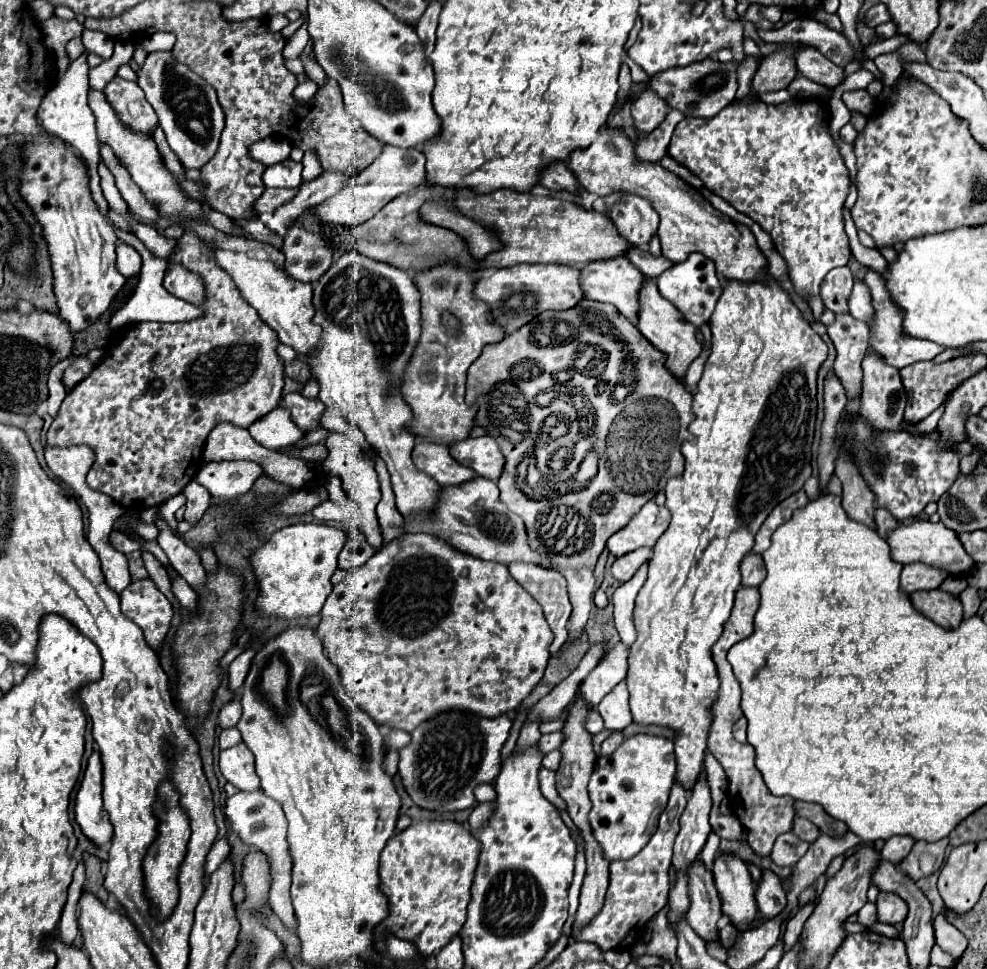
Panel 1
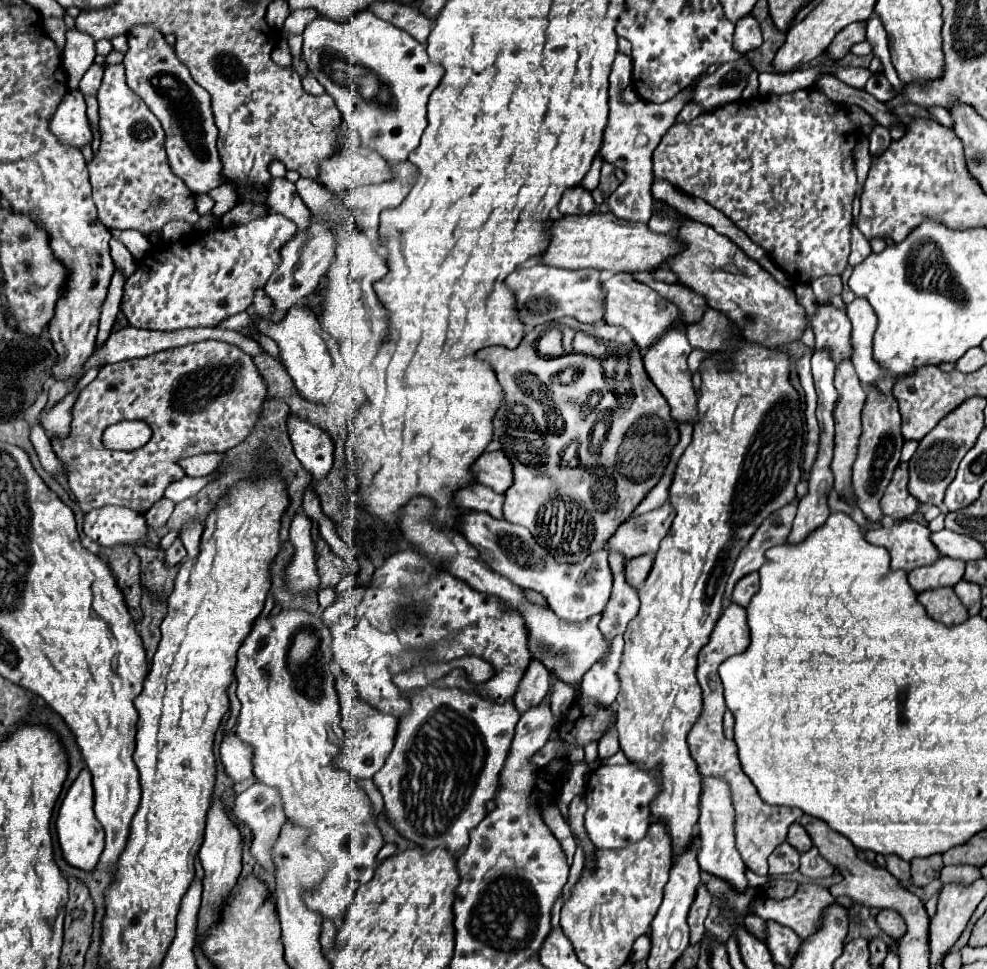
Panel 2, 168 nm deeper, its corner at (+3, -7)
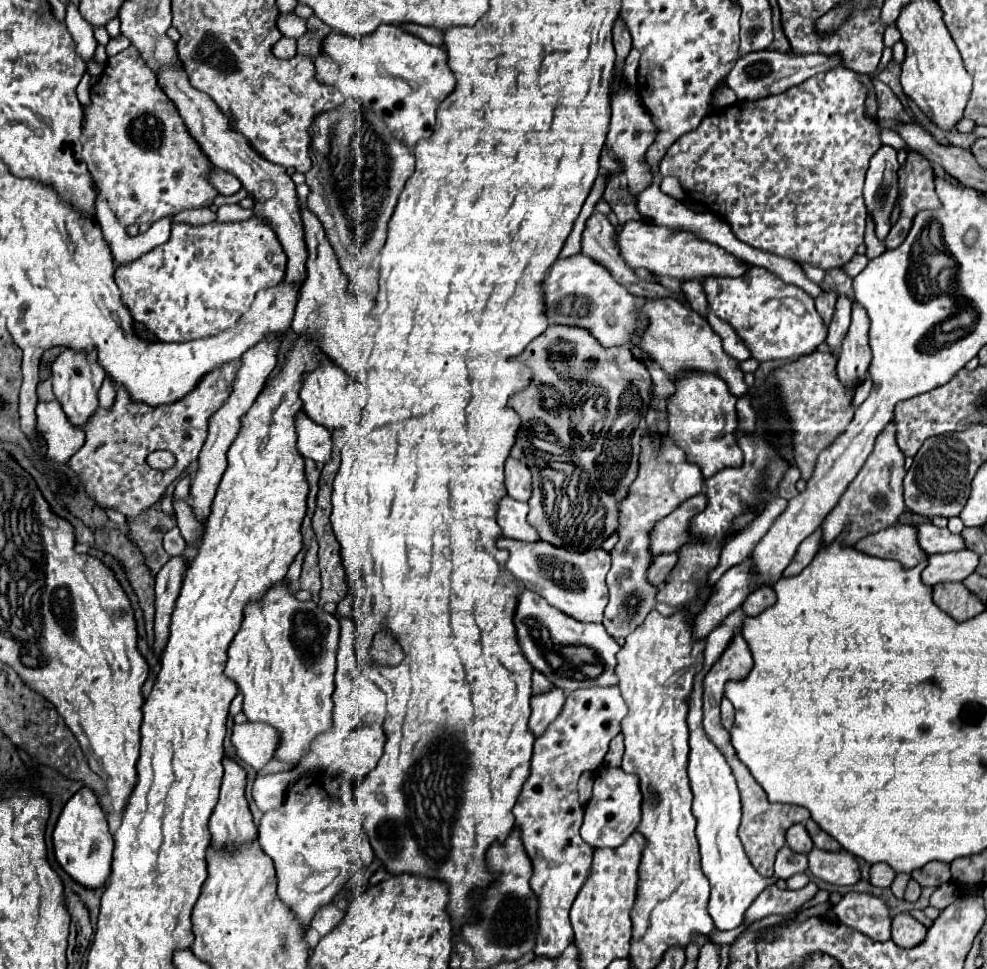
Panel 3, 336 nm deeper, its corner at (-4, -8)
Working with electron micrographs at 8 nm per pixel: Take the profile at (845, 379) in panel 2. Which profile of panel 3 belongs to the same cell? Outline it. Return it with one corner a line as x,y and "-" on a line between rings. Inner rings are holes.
852,303
852,323
850,329
842,341
840,349
840,359
838,359
838,375
840,381
848,387
854,387
858,377
868,375
868,365
870,365
870,345
868,345
868,329
870,321
860,307
860,303

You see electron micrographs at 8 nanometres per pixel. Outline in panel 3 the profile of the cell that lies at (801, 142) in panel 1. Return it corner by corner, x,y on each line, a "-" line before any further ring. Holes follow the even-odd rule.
844,67
830,69
826,73
814,75
812,79
806,79
802,85
796,85
788,89
786,93
768,97
768,99
758,99
758,101
736,101
730,107
716,109
710,113
694,131
688,131
682,135
664,155
660,163
660,175
662,177
676,177
680,179
686,199
690,203
696,203
704,207
708,213
714,213
722,221
726,221
732,229
732,233
746,245
792,259
796,263
810,263
814,267
820,267
824,271
828,269
838,269
844,263
848,263
856,255
856,247
864,243
864,227
866,227
866,205
862,199
862,187
864,187
864,175
868,171
870,157
880,149
880,125
876,119
872,119
866,111
866,97
868,97
868,87
860,81
860,77
854,71
846,71

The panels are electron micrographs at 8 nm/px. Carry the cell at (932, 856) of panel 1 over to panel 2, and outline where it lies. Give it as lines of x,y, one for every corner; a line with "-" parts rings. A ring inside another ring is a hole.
933,854
929,858
915,858
911,862
911,882
915,886
927,886
931,880
939,876
943,868
941,854

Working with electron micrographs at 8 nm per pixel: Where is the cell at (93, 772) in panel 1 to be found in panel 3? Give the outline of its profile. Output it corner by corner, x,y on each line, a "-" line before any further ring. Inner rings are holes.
84,787
64,805
58,817
58,823
54,829
56,861
74,881
78,881
78,875
82,873
82,883
80,883
82,887
98,889
106,883
110,875
112,849
114,849
114,839
112,839
112,833
108,831
106,813
102,811
96,795

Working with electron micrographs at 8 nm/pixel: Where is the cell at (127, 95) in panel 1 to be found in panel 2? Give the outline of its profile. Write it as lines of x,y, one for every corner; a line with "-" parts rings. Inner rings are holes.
123,64
105,66
105,76
97,100
99,100
99,116
101,116
101,146
93,162
89,164
89,178
93,186
93,202
99,210
99,220
107,228
117,228
117,230
131,228
131,230
139,230
145,236
153,232
161,232
161,228
171,220
183,220
195,228
199,224
199,214
195,210
193,194
189,192
189,188
185,188
181,178
177,178
171,172
163,146
165,132
161,128
161,122
157,122
157,118
145,106
145,102
141,102
141,98
137,98
137,94
129,90
125,82

